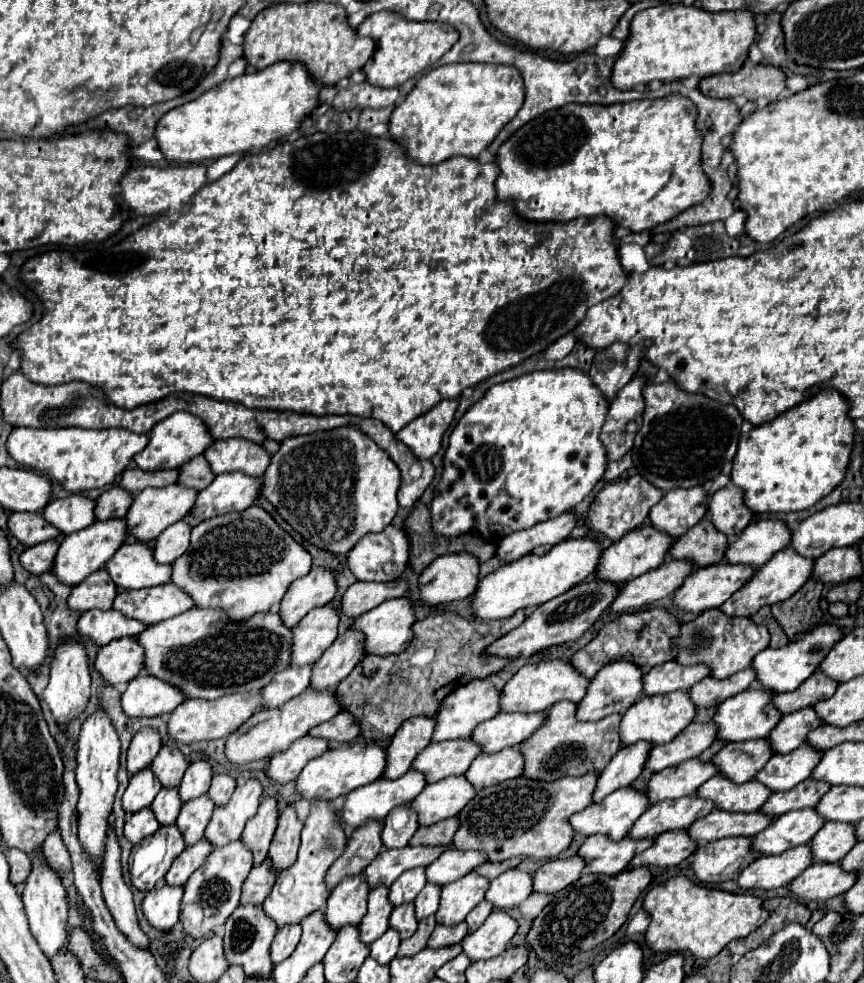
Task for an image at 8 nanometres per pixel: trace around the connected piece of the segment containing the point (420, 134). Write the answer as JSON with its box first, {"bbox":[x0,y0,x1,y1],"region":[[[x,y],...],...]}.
{"bbox":[390,62,524,164],"region":[[[460,62],[446,64],[424,74],[408,98],[398,104],[390,118],[390,136],[398,142],[406,144],[408,156],[418,160],[420,164],[440,164],[452,156],[468,156],[476,158],[494,138],[496,134],[516,116],[524,102],[524,80],[514,66],[504,64],[480,64],[480,62]]]}

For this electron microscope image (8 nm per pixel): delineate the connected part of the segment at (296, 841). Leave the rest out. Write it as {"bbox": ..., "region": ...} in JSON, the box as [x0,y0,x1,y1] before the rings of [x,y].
{"bbox":[268,804,302,872],"region":[[[288,804],[280,814],[278,828],[272,838],[270,852],[268,852],[276,872],[282,872],[284,868],[294,864],[296,852],[300,846],[300,832],[302,832],[302,822],[296,816],[294,804]]]}

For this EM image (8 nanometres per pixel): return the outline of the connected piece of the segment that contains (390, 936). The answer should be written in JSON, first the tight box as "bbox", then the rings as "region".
{"bbox":[370,928,400,964],"region":[[[388,928],[380,936],[380,940],[374,940],[370,944],[370,956],[380,964],[390,964],[392,958],[396,958],[398,946],[400,946],[400,934],[396,934],[394,928]]]}

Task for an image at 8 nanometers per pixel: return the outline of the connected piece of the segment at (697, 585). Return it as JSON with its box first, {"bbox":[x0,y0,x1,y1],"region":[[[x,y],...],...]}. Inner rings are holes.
{"bbox":[674,562,754,612],"region":[[[728,562],[696,568],[692,576],[688,576],[688,580],[684,580],[684,584],[674,592],[674,604],[684,612],[720,608],[754,576],[754,572],[754,566]]]}

